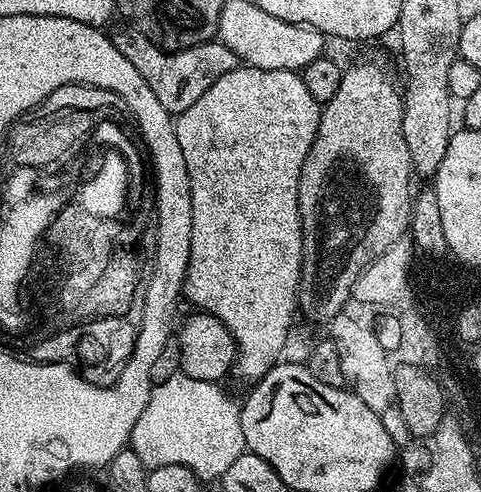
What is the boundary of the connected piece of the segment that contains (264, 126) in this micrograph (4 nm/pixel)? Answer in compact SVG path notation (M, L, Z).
M240 65L225 73L189 105L175 119L177 141L185 153L185 169L189 169L189 185L193 201L193 237L189 249L189 269L183 282L182 298L192 303L192 308L207 311L217 317L233 333L235 352L234 374L243 379L258 381L265 373L269 373L276 363L284 358L283 350L287 347L287 338L291 335L291 322L297 316L299 305L299 282L301 281L301 265L303 264L303 226L299 212L299 182L301 181L301 165L305 165L305 157L315 140L319 128L319 112L321 105L305 89L302 74L293 71L266 71L256 67Z

